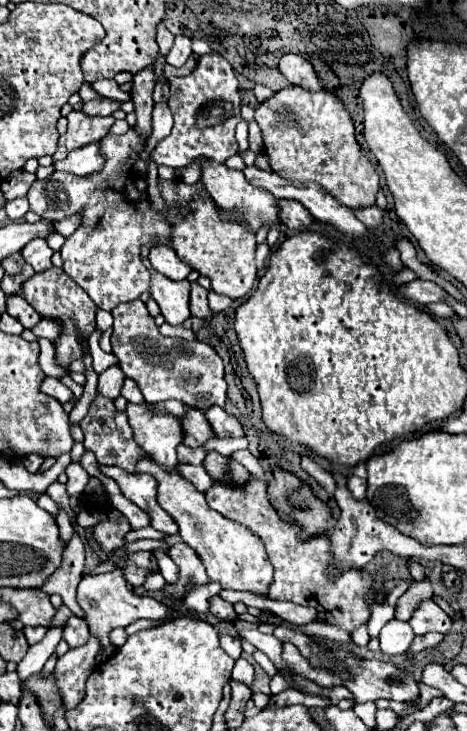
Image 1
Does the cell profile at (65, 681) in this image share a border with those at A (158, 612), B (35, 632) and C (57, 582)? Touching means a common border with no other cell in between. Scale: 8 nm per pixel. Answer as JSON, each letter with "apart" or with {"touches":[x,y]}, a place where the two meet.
{"A":{"touches":[98,639]},"B":"apart","C":"apart"}

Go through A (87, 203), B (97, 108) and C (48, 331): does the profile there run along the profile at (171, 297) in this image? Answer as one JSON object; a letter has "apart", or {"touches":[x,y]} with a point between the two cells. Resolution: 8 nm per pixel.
{"A":{"touches":[149,279]},"B":"apart","C":"apart"}

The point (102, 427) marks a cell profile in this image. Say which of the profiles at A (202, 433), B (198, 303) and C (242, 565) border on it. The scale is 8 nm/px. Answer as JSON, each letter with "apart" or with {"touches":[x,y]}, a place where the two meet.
{"A":"apart","B":"apart","C":{"touches":[135,462]}}

